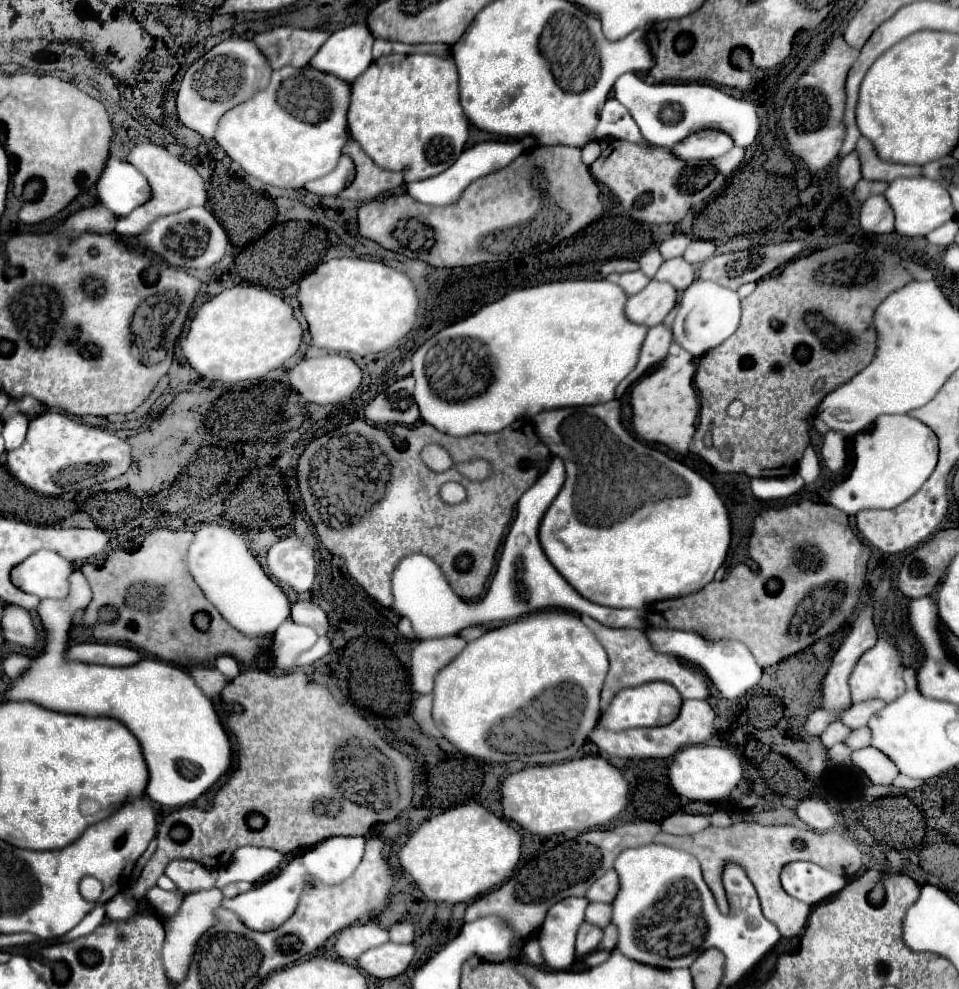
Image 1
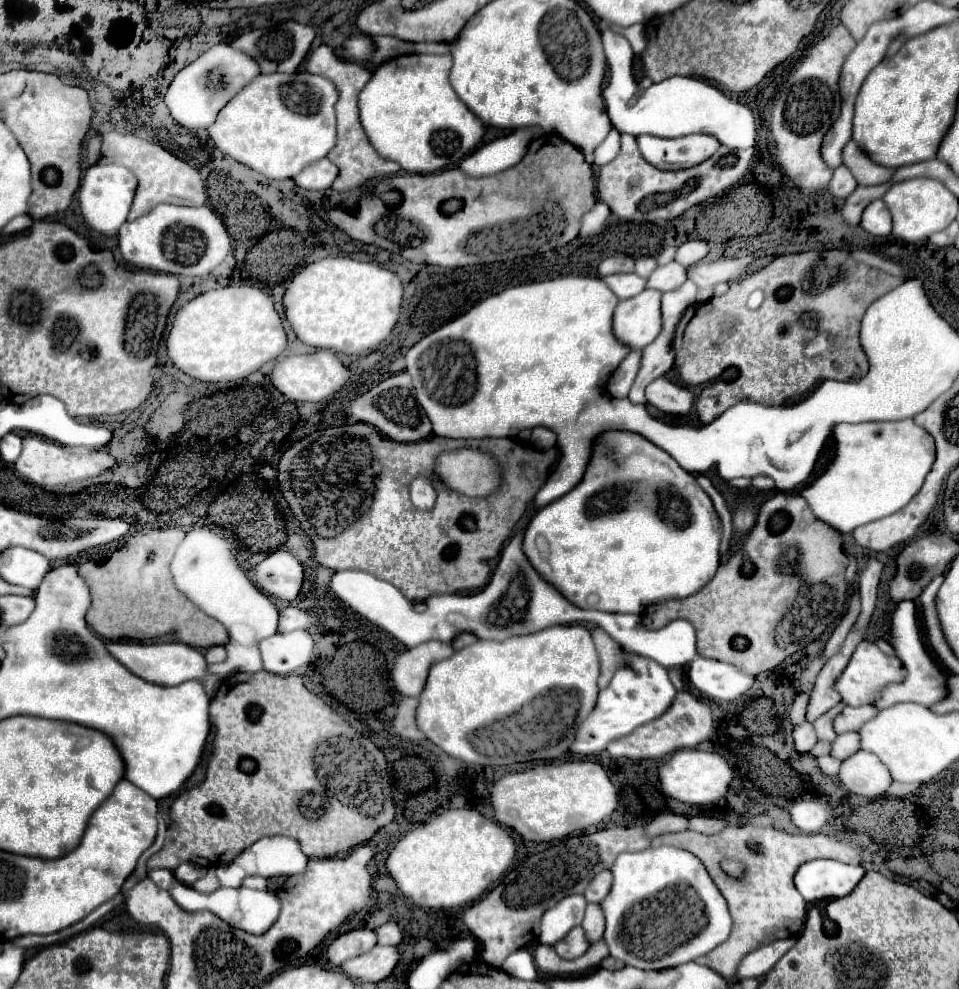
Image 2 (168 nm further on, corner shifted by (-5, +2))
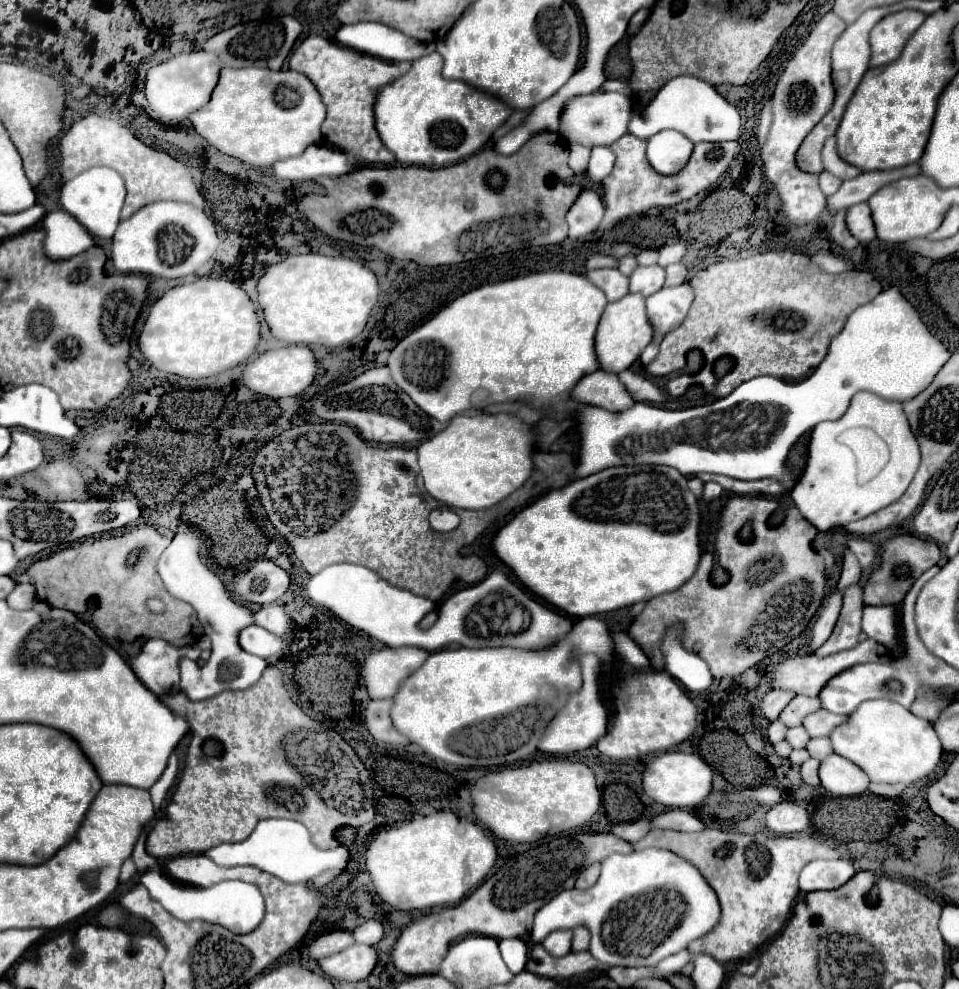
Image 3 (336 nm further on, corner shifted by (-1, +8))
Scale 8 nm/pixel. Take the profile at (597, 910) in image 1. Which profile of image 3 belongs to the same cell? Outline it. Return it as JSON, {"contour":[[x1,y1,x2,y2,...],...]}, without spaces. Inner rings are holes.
{"contour":[[575,928,573,930,573,946,571,946,571,952,583,952,589,948,589,930,587,928]]}

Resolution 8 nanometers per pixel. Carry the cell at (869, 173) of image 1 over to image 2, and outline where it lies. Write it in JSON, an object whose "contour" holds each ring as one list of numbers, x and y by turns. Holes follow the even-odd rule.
{"contour":[[851,140,843,148,843,164,853,172,859,184,863,186,873,186,873,184,883,184,889,182,891,174,895,174,893,168,885,168,881,164,873,164,873,160,861,152,861,148]]}

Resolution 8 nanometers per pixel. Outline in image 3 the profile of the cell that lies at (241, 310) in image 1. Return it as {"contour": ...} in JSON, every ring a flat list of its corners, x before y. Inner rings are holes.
{"contour":[[199,278,197,282,167,290,149,310,139,334,139,350,143,358,157,370,181,378,209,378,227,368,247,362,259,342,259,320,249,296,233,282]]}

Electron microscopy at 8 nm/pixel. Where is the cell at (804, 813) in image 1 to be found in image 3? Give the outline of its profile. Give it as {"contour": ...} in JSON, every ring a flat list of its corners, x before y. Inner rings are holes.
{"contour":[[781,802,773,806,765,816,765,828,777,836,797,834,807,830,811,824,809,812,795,802]]}

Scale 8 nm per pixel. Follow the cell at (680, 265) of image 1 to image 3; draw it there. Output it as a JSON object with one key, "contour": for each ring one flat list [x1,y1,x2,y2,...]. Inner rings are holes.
{"contour":[[637,266,629,276,629,292,639,292,645,298,661,290,665,282,665,270,661,266]]}

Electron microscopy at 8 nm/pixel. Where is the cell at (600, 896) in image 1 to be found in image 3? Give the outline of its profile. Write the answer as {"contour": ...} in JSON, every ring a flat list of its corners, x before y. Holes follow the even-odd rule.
{"contour":[[591,864,591,866,587,866,587,870,583,870,583,872,579,874,579,878,577,878,577,882,575,882,575,888,579,888,579,890,591,888,591,886,597,882,597,878,599,878,599,870,601,870,601,864]]}

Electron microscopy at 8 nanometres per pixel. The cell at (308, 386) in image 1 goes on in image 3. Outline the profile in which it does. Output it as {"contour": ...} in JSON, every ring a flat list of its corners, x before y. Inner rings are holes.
{"contour":[[285,346,277,350,267,350,253,362,249,362,241,372,241,384,269,398,299,396,309,388,315,374,317,374,317,360,307,346]]}

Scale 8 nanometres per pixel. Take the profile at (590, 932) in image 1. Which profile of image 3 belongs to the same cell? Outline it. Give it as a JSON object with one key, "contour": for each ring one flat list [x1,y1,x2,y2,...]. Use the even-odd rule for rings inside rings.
{"contour":[[557,930,557,932,551,932,543,942,541,946,555,958,561,958,561,956,567,956,571,952,571,938,573,938,573,932,571,930]]}

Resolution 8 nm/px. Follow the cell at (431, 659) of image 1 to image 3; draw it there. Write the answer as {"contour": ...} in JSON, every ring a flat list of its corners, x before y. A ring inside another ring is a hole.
{"contour":[[383,648,373,652,361,664,361,678,363,686,371,700,391,698,399,684,411,676,429,652,421,648]]}

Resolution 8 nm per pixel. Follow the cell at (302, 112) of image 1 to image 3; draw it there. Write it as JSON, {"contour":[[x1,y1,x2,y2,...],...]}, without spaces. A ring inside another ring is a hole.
{"contour":[[223,68,219,82,211,94,207,106,195,110,189,116,195,132,203,136,219,152,233,156,249,166,269,168,277,160,299,156,307,146,321,142,321,124,325,120,325,104,305,74,293,70,267,70,267,68]]}

